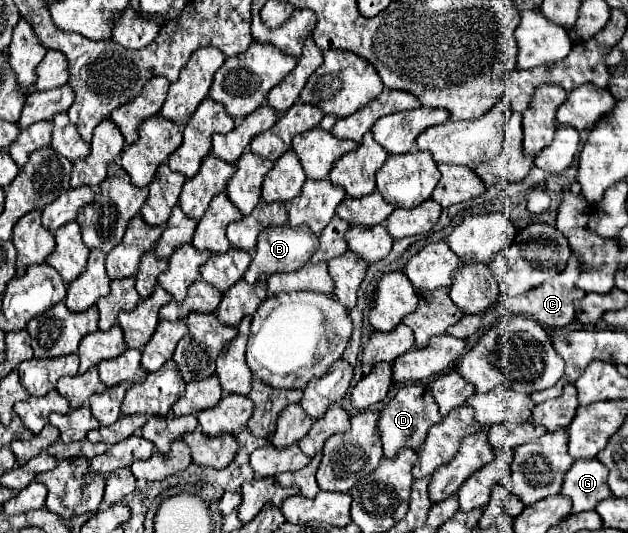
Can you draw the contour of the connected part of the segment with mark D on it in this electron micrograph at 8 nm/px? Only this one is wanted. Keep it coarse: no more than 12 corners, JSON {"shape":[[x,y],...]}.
{"shape":[[426,385],[400,387],[378,419],[384,457],[420,451],[442,415]]}

